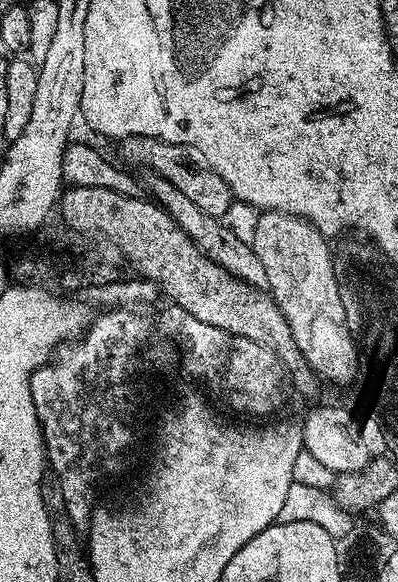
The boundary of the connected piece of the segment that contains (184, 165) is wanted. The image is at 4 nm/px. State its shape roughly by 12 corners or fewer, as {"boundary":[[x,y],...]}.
{"boundary":[[147,136],[123,154],[172,182],[204,214],[235,203],[228,182],[192,146]]}

